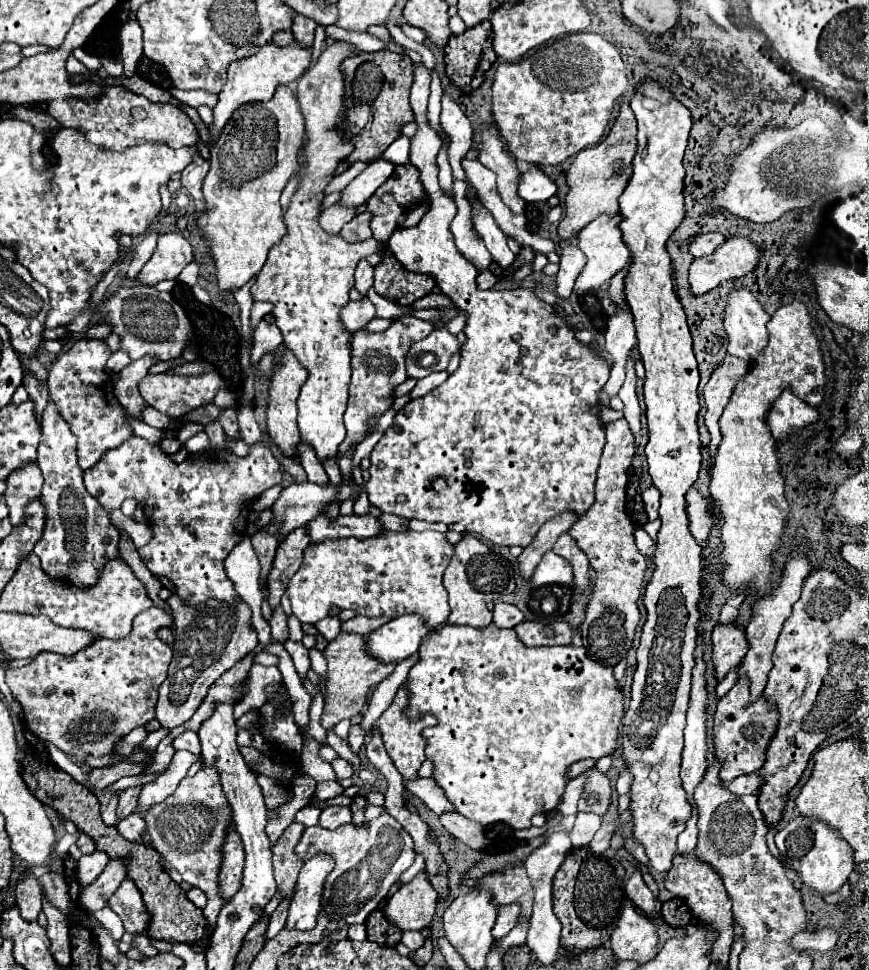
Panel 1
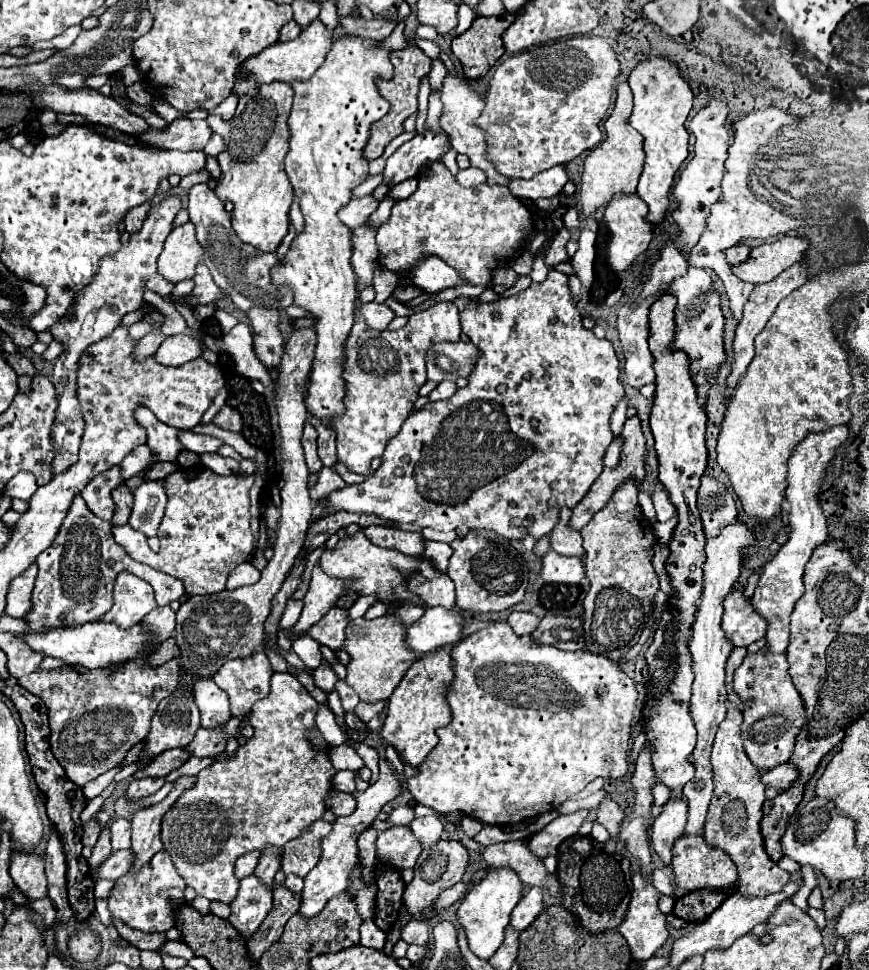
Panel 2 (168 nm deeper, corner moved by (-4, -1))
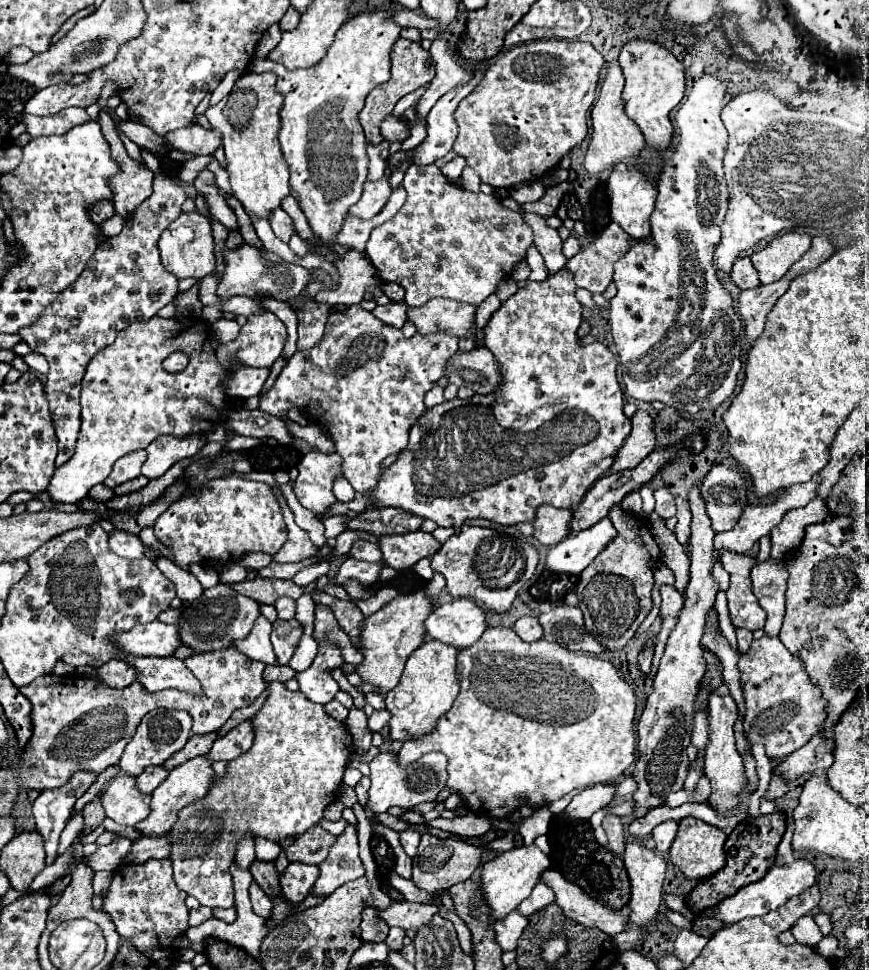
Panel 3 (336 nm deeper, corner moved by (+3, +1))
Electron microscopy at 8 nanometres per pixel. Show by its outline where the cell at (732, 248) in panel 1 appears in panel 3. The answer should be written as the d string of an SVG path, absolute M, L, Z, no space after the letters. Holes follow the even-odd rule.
M787 232L783 236L773 238L763 250L755 252L751 256L755 270L759 272L761 284L771 284L809 250L811 246L811 236L809 234L799 234L799 232Z

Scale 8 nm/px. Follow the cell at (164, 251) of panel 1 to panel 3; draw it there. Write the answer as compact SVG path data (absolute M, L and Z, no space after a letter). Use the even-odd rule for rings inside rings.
M191 212L191 214L181 214L159 238L159 250L161 250L161 264L165 266L167 272L175 274L179 280L181 278L203 278L205 274L215 272L215 254L213 254L213 236L211 236L211 224L209 218Z

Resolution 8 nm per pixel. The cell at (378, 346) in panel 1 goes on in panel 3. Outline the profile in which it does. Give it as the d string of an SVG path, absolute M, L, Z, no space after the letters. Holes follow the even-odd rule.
M353 304L335 310L327 318L325 334L311 350L293 354L271 390L261 396L259 408L273 416L287 414L289 406L307 410L313 422L321 424L331 434L337 454L341 454L341 462L345 462L343 476L359 494L365 496L381 476L381 460L391 454L399 454L407 446L409 428L425 412L425 392L443 376L445 360L455 352L457 338L449 338L447 334L413 334L411 338L405 338L399 328L383 324L371 312Z

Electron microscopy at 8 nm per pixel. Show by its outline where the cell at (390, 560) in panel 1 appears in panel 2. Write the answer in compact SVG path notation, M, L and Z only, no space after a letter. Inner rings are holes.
M364 532L340 540L336 550L326 550L320 558L320 566L328 576L342 578L348 590L358 592L362 596L376 594L378 600L388 604L412 602L424 608L430 606L444 606L448 610L454 608L454 584L446 574L440 574L438 568L434 568L434 564L422 558L412 560L408 556L400 556L400 552L392 552L388 548L372 544L364 536Z

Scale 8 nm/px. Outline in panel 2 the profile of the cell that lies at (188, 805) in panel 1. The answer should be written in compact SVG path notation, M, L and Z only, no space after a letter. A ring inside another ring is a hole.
M274 672L270 684L270 694L264 700L258 700L248 716L254 738L240 746L234 758L214 762L198 772L196 788L184 792L162 820L162 844L172 856L178 874L184 878L186 886L194 888L198 896L204 896L210 902L218 900L230 904L236 898L240 886L240 880L234 876L236 858L252 850L260 852L266 846L284 848L288 840L298 838L316 820L322 820L326 798L332 790L332 778L338 772L328 758L328 748L316 748L306 732L308 728L316 728L318 702L288 672Z

